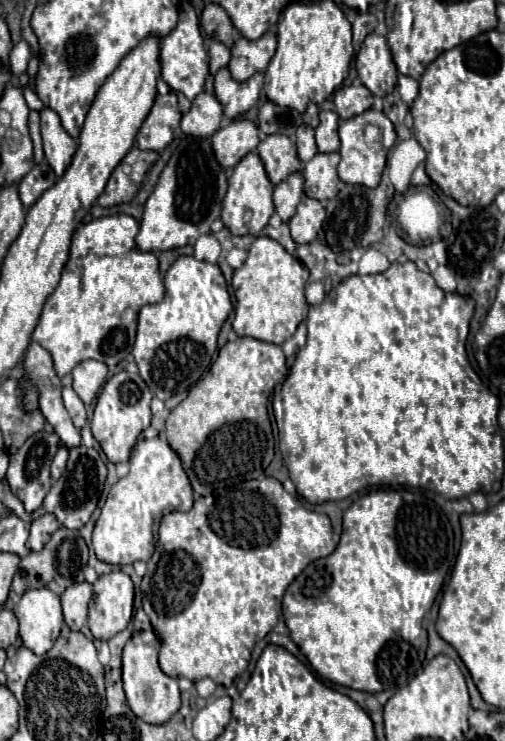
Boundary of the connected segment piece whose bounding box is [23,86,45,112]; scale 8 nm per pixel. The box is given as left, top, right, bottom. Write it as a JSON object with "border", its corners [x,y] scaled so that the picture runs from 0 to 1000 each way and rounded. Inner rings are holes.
{"border":[[[48,116],[46,123],[48,132],[59,148],[71,148],[79,151],[89,144],[83,136],[73,130],[73,127],[55,116]]]}

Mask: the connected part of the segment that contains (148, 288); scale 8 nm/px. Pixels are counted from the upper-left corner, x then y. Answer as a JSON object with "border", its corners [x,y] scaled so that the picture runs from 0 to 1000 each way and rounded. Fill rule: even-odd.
{"border":[[[257,290],[182,296],[150,309],[119,382],[91,404],[63,449],[63,457],[103,476],[107,498],[119,509],[170,484],[206,487],[226,498],[261,476],[277,414],[321,406],[325,382],[313,366],[313,347],[269,333],[269,314],[273,298]]]}

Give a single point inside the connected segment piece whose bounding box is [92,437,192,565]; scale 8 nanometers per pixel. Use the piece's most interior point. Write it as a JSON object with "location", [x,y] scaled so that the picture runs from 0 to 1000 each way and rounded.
{"location":[309,653]}

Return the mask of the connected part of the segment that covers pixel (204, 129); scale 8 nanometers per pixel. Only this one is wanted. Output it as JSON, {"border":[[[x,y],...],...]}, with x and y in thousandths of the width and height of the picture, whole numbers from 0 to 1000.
{"border":[[[400,123],[380,136],[380,147],[360,158],[360,177],[380,179],[380,185],[416,185],[436,171],[440,155],[436,136]]]}

